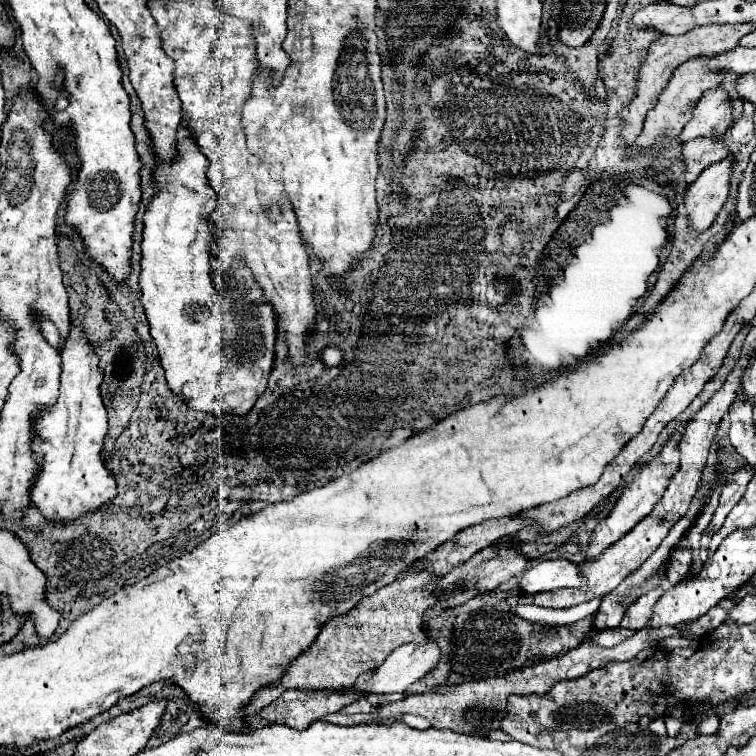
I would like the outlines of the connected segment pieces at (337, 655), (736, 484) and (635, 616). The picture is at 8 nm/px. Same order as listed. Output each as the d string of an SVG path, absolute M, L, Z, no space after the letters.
M408 573L400 575L388 587L382 587L374 595L362 599L354 609L344 615L330 619L314 643L302 651L292 663L286 665L282 677L266 687L258 689L258 695L250 699L246 711L242 715L252 715L262 711L288 689L298 691L318 691L322 689L342 689L352 687L354 681L374 667L380 667L382 661L400 645L416 643L422 645L428 641L428 635L422 629L422 615L428 607L438 601L438 593L434 587L438 579L432 579L430 573Z
M740 469L736 473L732 473L732 479L722 487L722 493L720 493L720 505L716 507L714 511L714 517L710 521L710 525L706 527L704 535L702 535L702 543L700 543L700 559L706 561L706 553L708 553L708 543L710 543L710 537L716 529L722 527L726 515L732 511L732 507L742 499L744 491L746 491L746 485L748 481L752 479L754 475L754 469Z
M660 585L660 587L656 587L654 591L650 591L648 595L640 597L636 603L632 603L632 605L628 607L628 611L626 611L620 627L624 627L624 629L634 629L634 631L646 627L648 619L652 617L652 607L654 607L654 603L660 599L660 595L662 595L664 591L666 591L666 587Z

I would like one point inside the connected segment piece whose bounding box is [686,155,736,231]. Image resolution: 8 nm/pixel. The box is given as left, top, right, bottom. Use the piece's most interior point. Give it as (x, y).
(707, 194)

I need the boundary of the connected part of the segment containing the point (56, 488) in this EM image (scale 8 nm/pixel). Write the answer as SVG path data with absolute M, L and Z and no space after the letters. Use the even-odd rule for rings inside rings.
M48 319L40 321L40 329L48 343L62 351L62 383L58 403L42 409L34 421L34 453L42 457L42 471L32 487L30 501L48 521L62 525L94 513L106 501L114 499L116 481L110 477L100 455L108 431L108 417L100 395L102 373L98 369L98 355L86 343L80 327L72 327L66 341L58 337L58 329Z

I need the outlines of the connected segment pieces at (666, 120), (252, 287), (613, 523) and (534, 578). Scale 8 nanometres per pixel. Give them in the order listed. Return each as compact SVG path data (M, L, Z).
M698 57L698 59L690 59L688 63L684 63L682 67L678 67L668 83L668 87L660 93L660 99L656 103L656 107L646 115L646 121L644 121L644 129L642 129L642 135L636 139L636 143L632 145L632 153L638 153L642 151L644 147L650 147L654 145L654 139L658 135L680 135L680 131L684 129L684 125L690 121L690 115L698 103L698 99L702 97L702 93L706 89L712 89L712 87L718 87L722 83L722 71L714 71L710 69L708 65L708 59L710 57Z
M184 137L182 141L178 141L178 157L172 163L160 163L154 169L154 179L160 187L160 193L154 195L154 199L148 205L148 211L144 215L144 239L142 239L142 275L140 275L140 289L142 289L142 305L144 305L144 313L150 325L150 337L156 343L158 355L160 355L160 363L164 367L166 373L166 383L168 387L174 391L174 395L178 395L186 405L190 405L194 411L204 411L204 413L212 413L212 415L246 415L256 399L264 393L266 387L266 377L270 375L270 367L272 367L272 355L274 355L274 343L276 343L276 319L274 319L274 311L272 307L264 301L264 295L260 291L260 287L256 285L250 269L244 265L244 261L236 261L232 267L232 275L228 275L224 279L222 289L216 289L212 283L212 267L210 267L210 241L214 239L212 235L212 225L210 225L210 213L216 209L218 205L218 197L214 193L214 189L208 185L206 179L206 157L200 153L198 145L194 143L192 137Z
M680 423L674 431L672 431L672 437L668 439L668 443L662 447L662 451L652 457L648 463L642 465L642 469L638 471L638 475L626 483L624 491L620 493L618 501L614 503L612 511L608 513L608 517L604 517L594 533L592 533L592 539L590 539L590 547L588 547L588 559L602 553L606 547L610 547L616 539L624 537L638 521L642 521L652 509L654 509L654 503L658 503L658 499L664 495L666 491L666 483L670 483L670 475L674 475L674 471L678 469L678 463L680 463L680 455L678 455L678 443L682 439L682 431L686 431L686 423Z
M546 559L534 563L520 581L524 593L536 595L542 591L554 591L560 587L578 589L586 585L586 579L580 575L578 565L568 559Z

